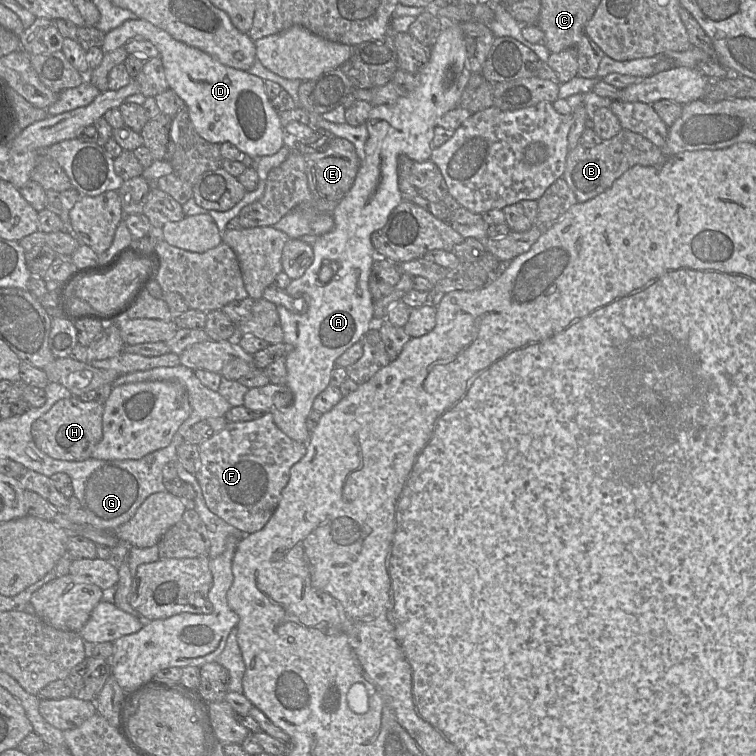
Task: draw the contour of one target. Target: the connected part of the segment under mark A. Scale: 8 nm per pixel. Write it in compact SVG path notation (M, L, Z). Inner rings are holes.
M447 22L435 44L426 65L419 71L419 84L393 104L373 106L365 122L368 139L365 144L365 159L360 161L360 168L353 186L345 197L338 202L332 216L335 226L332 231L318 236L313 245L314 259L303 276L291 281L285 291L289 295L303 294L308 302L305 313L294 313L282 305L277 305L281 326L284 332L283 343L288 347L286 355L286 385L293 393L293 403L285 409L272 409L274 422L278 428L291 439L306 443L310 437L306 419L313 410L315 398L330 383L335 362L347 349L361 341L363 335L375 325L374 300L369 289L369 277L376 252L371 242L371 235L382 229L392 211L403 201L398 186L398 157L406 155L417 162L430 159L432 139L437 122L446 112L458 107L461 95L471 76L468 68L467 50L460 23ZM330 261L337 265L337 272L326 284L318 279L322 265Z

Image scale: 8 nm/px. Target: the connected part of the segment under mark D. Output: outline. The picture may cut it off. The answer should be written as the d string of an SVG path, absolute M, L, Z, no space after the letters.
M139 18L127 20L106 33L101 48L105 54L135 38L148 40L158 49L169 88L184 101L195 130L206 141L217 144L229 142L253 159L274 155L286 144L285 129L266 94L265 80L226 66Z

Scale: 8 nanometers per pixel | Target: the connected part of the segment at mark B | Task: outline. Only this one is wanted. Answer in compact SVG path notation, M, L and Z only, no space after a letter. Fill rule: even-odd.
M623 129L614 137L593 147L578 144L569 150L566 158L564 180L578 202L586 202L610 188L613 182L636 165L653 166L663 159L660 148L642 135Z

